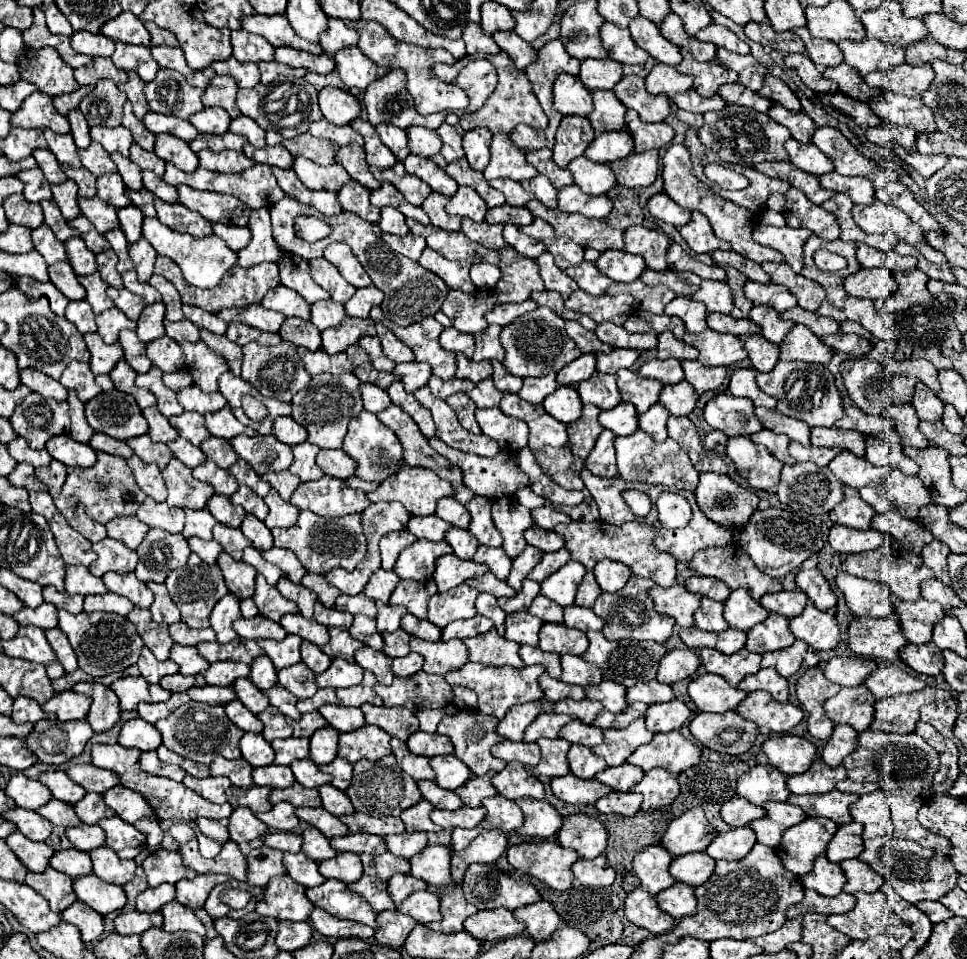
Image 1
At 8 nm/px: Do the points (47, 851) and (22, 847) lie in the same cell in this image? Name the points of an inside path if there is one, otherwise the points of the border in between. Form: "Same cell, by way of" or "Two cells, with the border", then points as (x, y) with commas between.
Same cell, by way of (35, 850)

